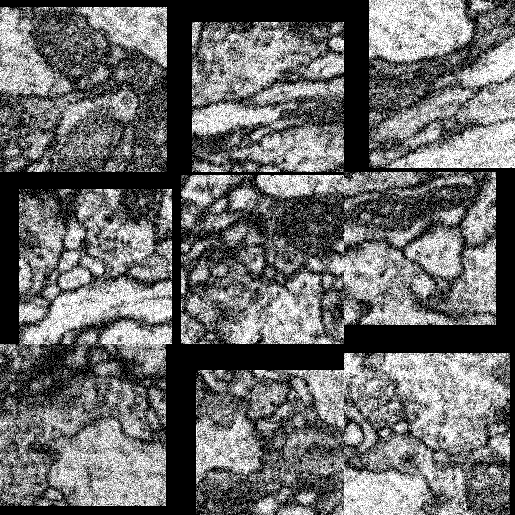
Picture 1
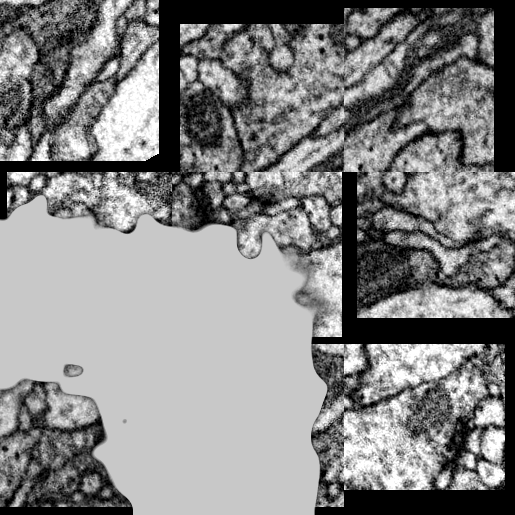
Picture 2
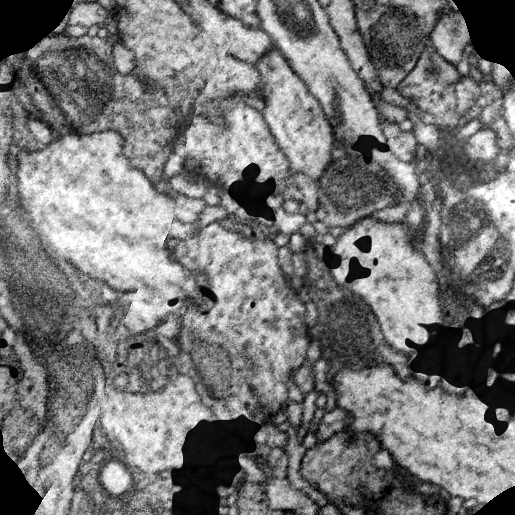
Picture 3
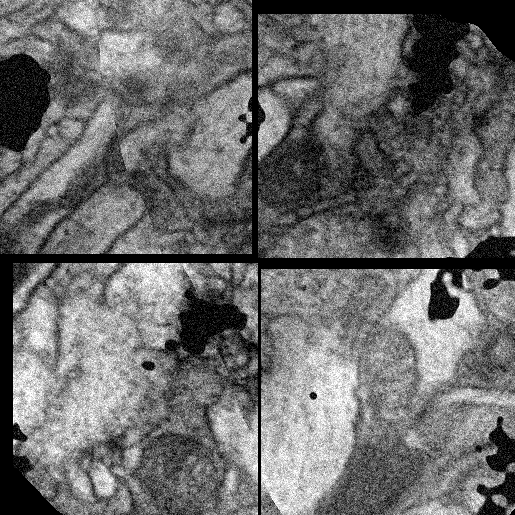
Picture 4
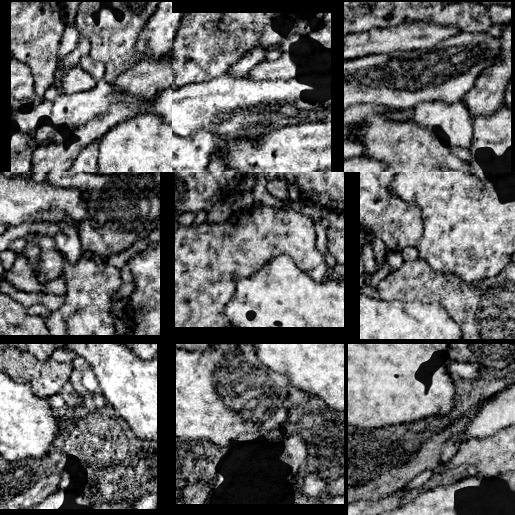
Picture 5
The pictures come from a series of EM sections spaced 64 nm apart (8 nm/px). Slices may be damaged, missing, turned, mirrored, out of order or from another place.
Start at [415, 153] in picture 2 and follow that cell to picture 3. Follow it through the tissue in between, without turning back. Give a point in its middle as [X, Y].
[239, 154]

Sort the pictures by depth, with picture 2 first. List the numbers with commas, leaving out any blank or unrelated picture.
2, 1, 5, 4, 3

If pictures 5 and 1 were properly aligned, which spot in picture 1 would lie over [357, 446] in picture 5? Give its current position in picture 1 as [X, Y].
[387, 86]

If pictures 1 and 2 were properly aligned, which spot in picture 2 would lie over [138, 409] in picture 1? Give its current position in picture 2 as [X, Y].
[301, 228]

